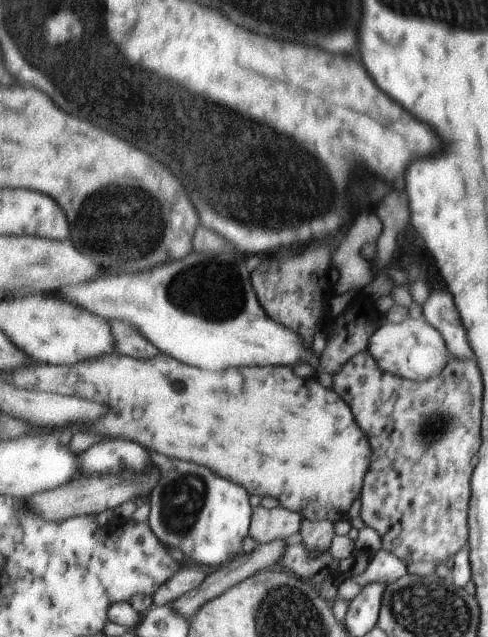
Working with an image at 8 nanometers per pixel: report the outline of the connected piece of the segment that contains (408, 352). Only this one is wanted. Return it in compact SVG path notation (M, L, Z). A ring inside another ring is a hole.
M405 316L399 323L383 321L369 337L365 351L371 353L379 368L386 373L417 382L439 375L451 358L441 332L423 317L415 319Z

